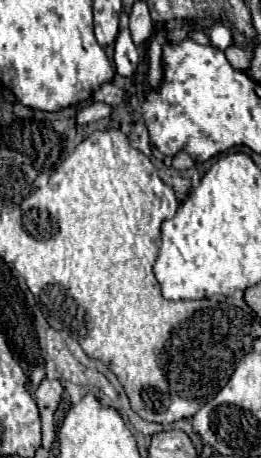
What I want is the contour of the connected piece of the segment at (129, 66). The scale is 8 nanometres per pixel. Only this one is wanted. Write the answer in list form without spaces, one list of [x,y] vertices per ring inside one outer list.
[[[123,28],[117,34],[113,62],[115,62],[117,74],[121,74],[121,76],[131,76],[135,72],[135,68],[137,68],[137,48],[135,48],[127,28]]]

